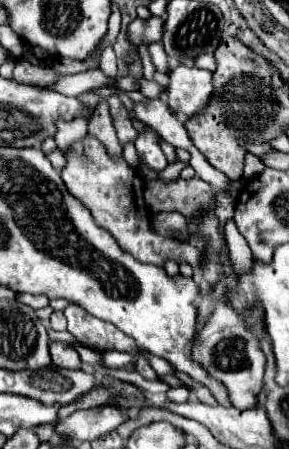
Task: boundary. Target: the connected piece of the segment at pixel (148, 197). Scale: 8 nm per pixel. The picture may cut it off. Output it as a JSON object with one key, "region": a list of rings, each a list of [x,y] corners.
{"region":[[[201,178],[175,180],[163,184],[161,180],[148,181],[144,191],[144,200],[151,212],[177,210],[183,216],[193,216],[201,206],[209,204],[213,190]]]}

